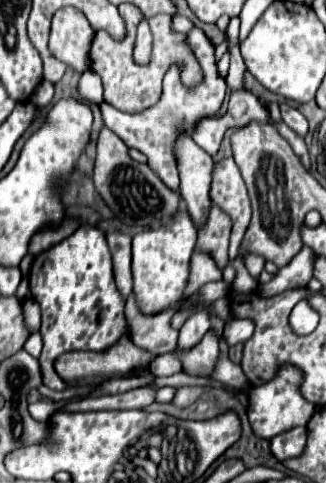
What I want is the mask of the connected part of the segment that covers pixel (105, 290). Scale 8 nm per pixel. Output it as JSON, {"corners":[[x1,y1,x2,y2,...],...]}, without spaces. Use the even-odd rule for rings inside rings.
{"corners":[[80,226,74,234,60,244,34,258,30,270,32,298,40,304,42,326,40,334,44,348,40,354,40,368,44,384,52,390,66,390,68,384,56,374,54,360,72,350,104,350,112,346,126,322,122,316,124,300,116,290,112,276,112,256,106,244,106,236,94,226]]}

